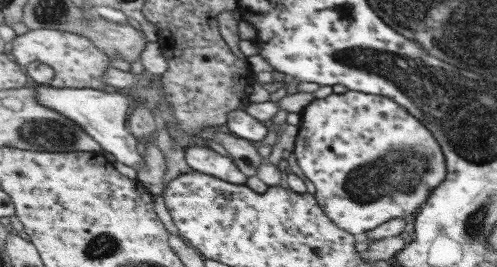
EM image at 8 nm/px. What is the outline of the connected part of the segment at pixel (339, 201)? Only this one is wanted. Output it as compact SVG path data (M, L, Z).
M349 90L344 94L333 93L330 96L322 99L316 99L314 103L311 103L306 107L303 114L303 124L300 126L300 132L296 139L296 148L294 150L297 155L297 163L303 170L303 173L311 182L316 186L317 199L321 202L321 205L326 209L329 217L332 217L337 225L340 225L343 229L349 230L349 233L362 238L367 231L373 231L377 227L381 227L383 223L389 223L391 219L397 219L400 217L411 217L415 215L419 209L422 209L426 203L430 200L432 193L436 191L442 183L447 180L449 176L449 169L447 165L448 155L445 153L439 139L433 135L432 129L421 119L417 119L415 115L409 112L407 107L400 105L397 101L394 101L392 97L376 96L372 93L363 93L362 91Z

